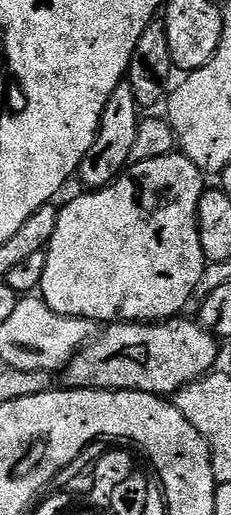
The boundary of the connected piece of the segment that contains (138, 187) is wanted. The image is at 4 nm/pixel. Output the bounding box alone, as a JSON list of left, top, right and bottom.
[39,151,207,323]

